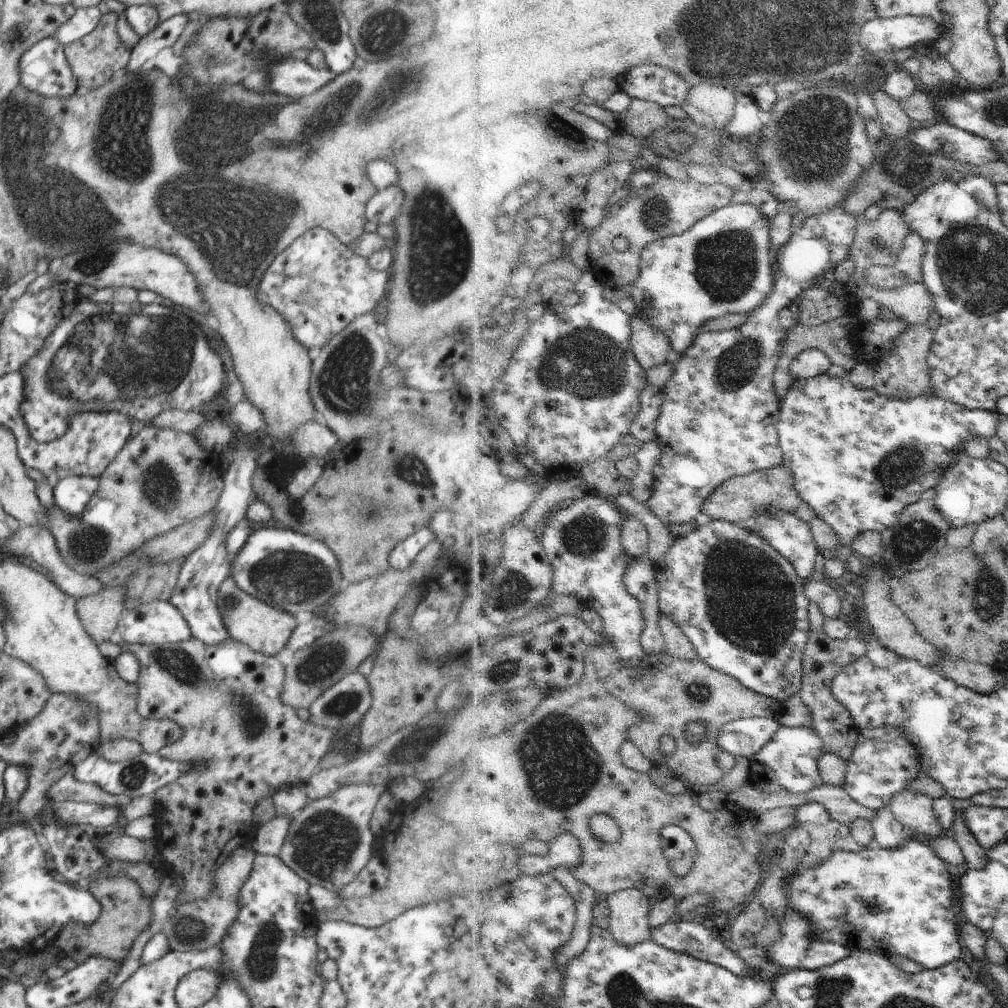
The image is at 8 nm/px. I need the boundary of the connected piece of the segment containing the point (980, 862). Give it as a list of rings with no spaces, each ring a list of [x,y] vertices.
[[[957,810],[954,815],[954,826],[951,837],[958,843],[962,849],[967,869],[983,869],[988,866],[989,856],[987,852],[978,844],[975,834],[965,823],[963,810]]]

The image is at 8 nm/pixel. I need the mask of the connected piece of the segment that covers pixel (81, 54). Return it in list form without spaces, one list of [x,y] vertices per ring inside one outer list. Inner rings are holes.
[[[117,13],[101,15],[98,26],[90,34],[65,46],[65,57],[81,89],[99,87],[126,68],[131,50],[120,39],[116,31],[116,22],[118,22]]]

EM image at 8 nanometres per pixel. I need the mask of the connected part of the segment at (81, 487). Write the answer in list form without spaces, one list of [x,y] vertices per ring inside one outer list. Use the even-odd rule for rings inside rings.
[[[64,476],[53,486],[54,502],[64,514],[80,516],[86,510],[98,485],[99,480],[94,477]]]

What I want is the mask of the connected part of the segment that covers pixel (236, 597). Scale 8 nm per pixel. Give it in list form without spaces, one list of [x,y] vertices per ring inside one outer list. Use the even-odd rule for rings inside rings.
[[[231,574],[220,585],[219,607],[225,620],[226,628],[230,633],[230,638],[244,643],[256,652],[274,657],[289,642],[293,630],[298,626],[296,616],[283,611],[270,604],[267,600],[259,599],[244,592],[233,579]]]

